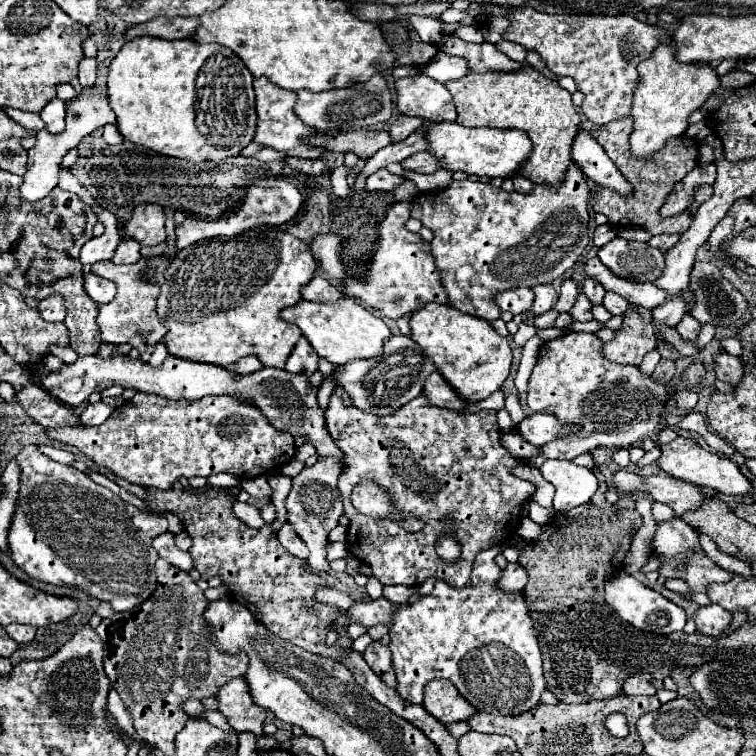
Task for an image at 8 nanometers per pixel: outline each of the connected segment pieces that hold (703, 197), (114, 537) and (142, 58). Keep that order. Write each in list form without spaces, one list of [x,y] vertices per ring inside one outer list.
[[[702,184],[702,186],[696,186],[696,188],[694,188],[692,202],[694,202],[694,204],[702,204],[702,202],[706,202],[710,196],[712,196],[712,186],[710,186],[710,184]]]
[[[34,444],[24,446],[16,458],[22,468],[22,476],[16,512],[8,534],[8,548],[14,562],[36,580],[58,586],[74,586],[98,600],[108,600],[116,612],[130,610],[150,598],[156,588],[154,562],[158,558],[152,548],[152,538],[166,532],[168,522],[156,520],[158,516],[146,514],[124,502],[112,490],[96,484],[86,472],[50,460]]]
[[[138,36],[128,40],[108,68],[108,100],[116,114],[120,134],[144,148],[164,156],[184,158],[196,164],[220,164],[228,156],[236,156],[256,130],[254,110],[254,76],[246,64],[222,44],[202,44],[194,38],[164,40],[154,36]]]

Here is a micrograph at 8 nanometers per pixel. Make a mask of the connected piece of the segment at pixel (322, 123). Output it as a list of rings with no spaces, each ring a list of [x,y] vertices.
[[[376,74],[368,84],[356,84],[344,90],[308,92],[300,90],[294,106],[296,114],[312,128],[318,130],[340,130],[340,128],[368,128],[378,122],[386,122],[392,116],[392,92],[384,76]]]

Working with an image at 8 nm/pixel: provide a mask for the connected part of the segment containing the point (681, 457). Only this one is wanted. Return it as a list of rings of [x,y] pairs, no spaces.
[[[678,436],[676,440],[668,442],[668,444],[662,444],[660,446],[662,450],[662,456],[660,456],[660,468],[674,476],[674,478],[680,478],[680,480],[686,480],[694,486],[706,486],[706,488],[712,488],[716,492],[722,492],[722,494],[730,494],[730,496],[736,496],[736,494],[750,494],[752,490],[752,484],[748,482],[748,478],[740,472],[740,468],[726,456],[718,456],[716,452],[710,452],[706,448],[702,448],[698,444],[698,440],[694,438],[684,438],[684,436]]]

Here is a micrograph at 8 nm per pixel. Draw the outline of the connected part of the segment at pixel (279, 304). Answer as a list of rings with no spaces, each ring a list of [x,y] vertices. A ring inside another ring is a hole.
[[[248,230],[236,238],[200,240],[176,254],[166,270],[166,284],[158,298],[158,314],[168,328],[164,342],[172,356],[228,366],[248,354],[256,354],[264,366],[284,368],[288,354],[302,336],[300,328],[280,318],[282,308],[302,300],[302,286],[312,280],[316,260],[306,242],[280,230]]]

